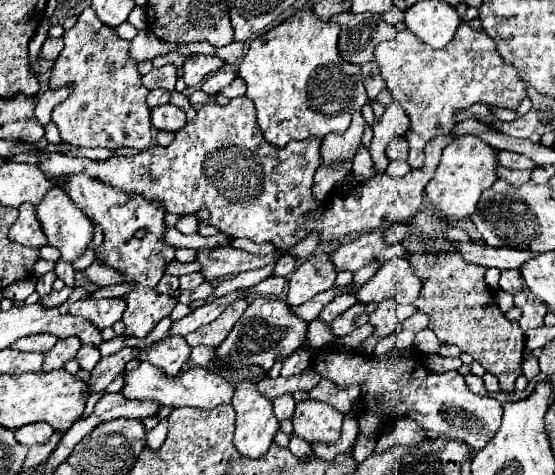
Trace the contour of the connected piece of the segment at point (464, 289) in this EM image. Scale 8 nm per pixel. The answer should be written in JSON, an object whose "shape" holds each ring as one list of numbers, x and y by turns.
{"shape":[[420,212,410,220,412,234,404,240,406,250,412,254,410,264,414,272,426,276,426,284,420,292,414,306,424,310,430,318,430,330,436,332,440,342,456,344,462,352,470,354,476,362,484,366,486,372,494,374,500,382,500,390,512,392,514,380,520,374,522,350,524,350,524,334,516,322,506,322,504,314,498,310,494,294,484,284,484,266,466,264,456,252,454,244,442,236,442,228,446,226,440,222,442,218,434,212]]}

